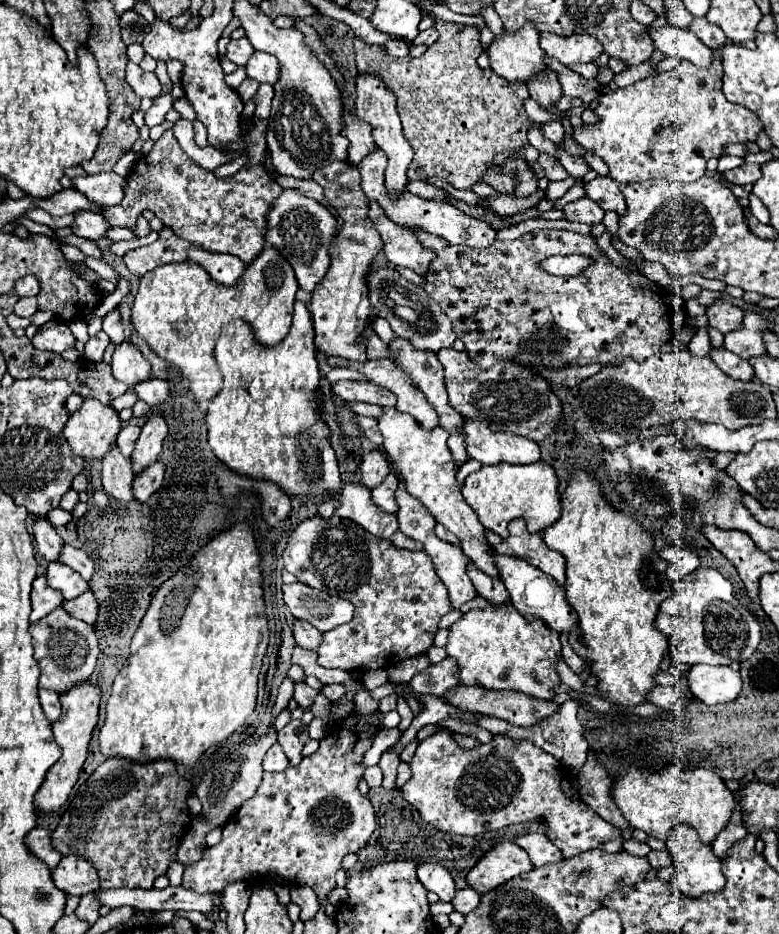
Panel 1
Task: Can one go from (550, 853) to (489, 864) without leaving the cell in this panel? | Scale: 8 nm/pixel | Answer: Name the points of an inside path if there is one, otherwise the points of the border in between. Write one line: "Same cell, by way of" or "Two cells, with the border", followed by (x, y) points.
Two cells, with the border (515, 842), (516, 845), (520, 847), (520, 849), (523, 849), (528, 854), (528, 857), (530, 858), (533, 867)

